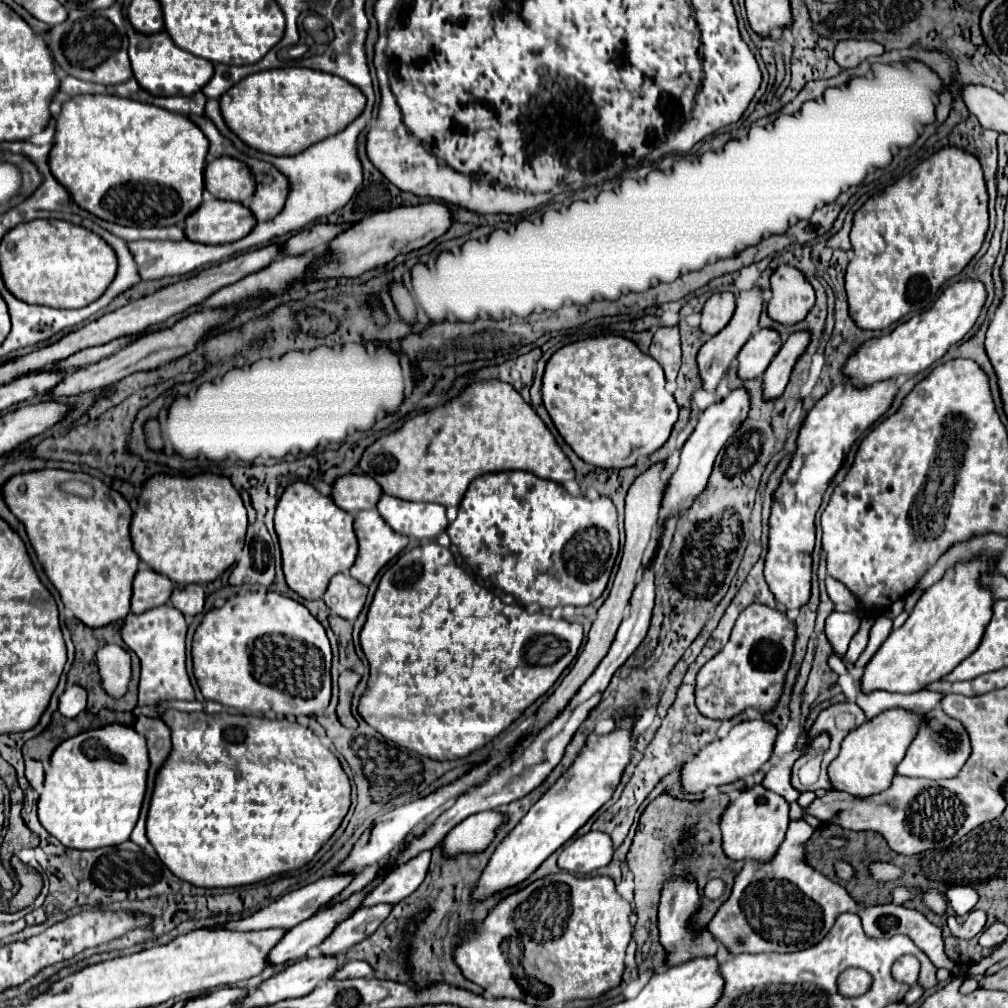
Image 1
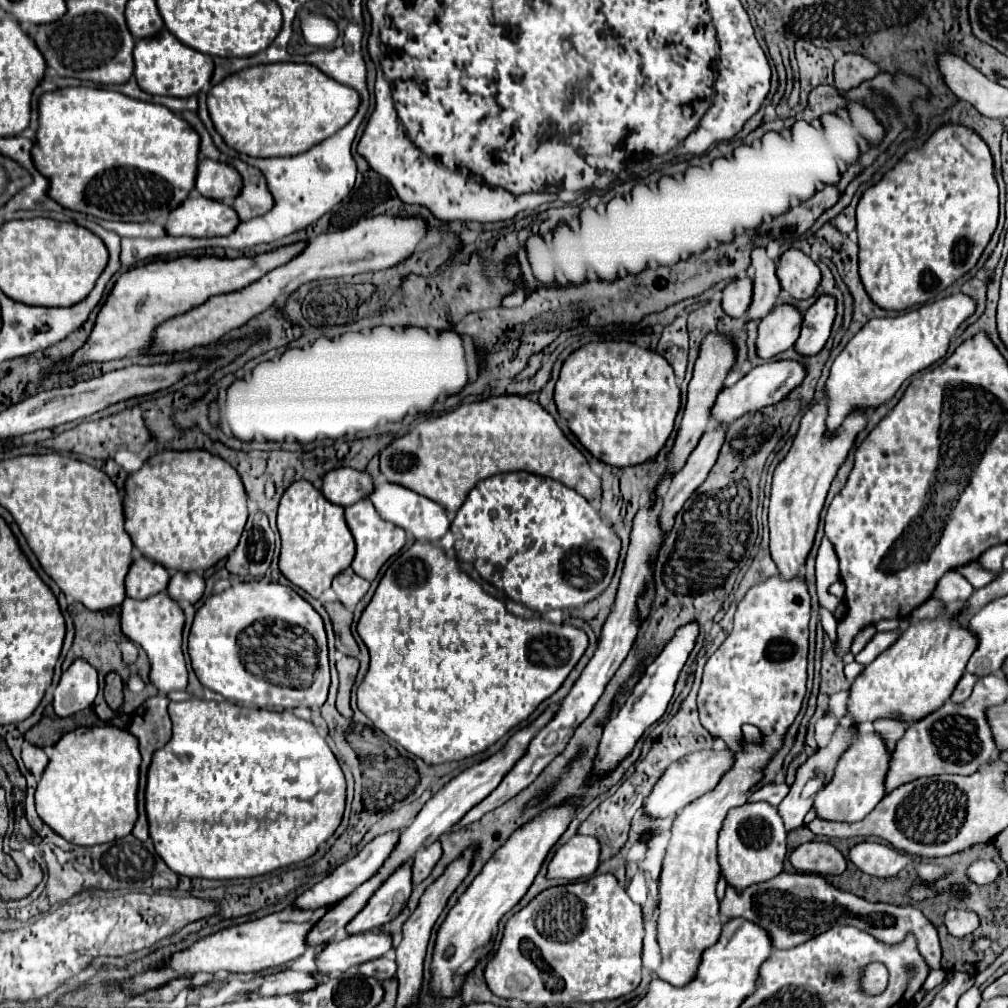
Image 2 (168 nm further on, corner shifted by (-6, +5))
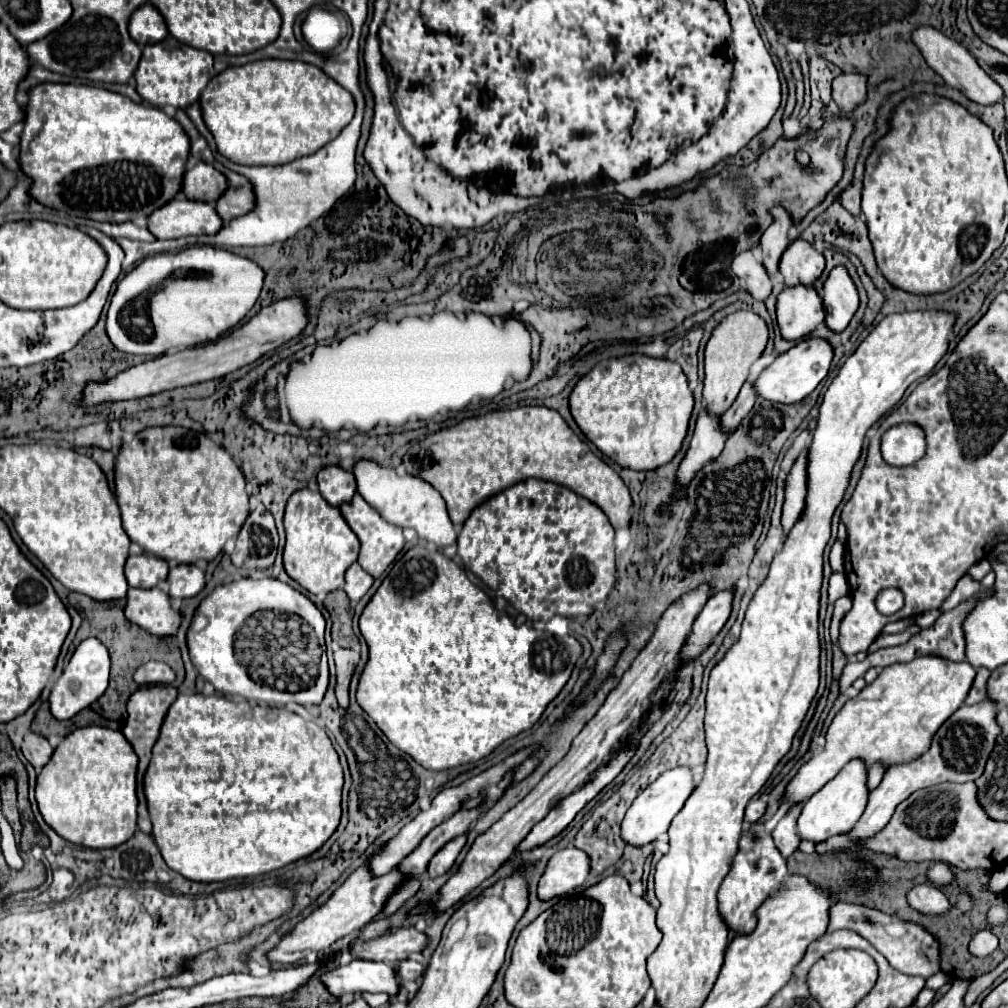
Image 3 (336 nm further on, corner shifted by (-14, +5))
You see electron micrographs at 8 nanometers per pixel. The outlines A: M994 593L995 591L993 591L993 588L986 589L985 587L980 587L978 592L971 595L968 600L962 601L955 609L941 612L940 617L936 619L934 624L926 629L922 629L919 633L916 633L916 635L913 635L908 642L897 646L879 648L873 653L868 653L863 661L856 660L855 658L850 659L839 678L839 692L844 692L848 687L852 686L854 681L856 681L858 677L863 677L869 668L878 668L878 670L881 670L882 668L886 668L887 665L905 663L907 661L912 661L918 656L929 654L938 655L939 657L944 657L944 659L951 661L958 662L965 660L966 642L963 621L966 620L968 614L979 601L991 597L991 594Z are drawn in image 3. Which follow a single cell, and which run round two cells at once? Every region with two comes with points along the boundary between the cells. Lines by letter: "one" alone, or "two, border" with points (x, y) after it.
A: one

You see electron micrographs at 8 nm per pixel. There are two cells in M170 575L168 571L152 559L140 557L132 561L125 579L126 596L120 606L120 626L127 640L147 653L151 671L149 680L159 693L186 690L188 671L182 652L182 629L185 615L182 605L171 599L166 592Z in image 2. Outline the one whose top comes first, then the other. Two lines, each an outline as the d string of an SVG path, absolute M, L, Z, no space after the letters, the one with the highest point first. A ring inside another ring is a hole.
M140 557L132 561L125 579L126 596L135 600L146 599L155 593L166 592L170 575L152 559Z
M168 592L155 593L151 597L135 600L125 597L120 606L120 626L127 640L147 653L151 671L149 680L158 688L159 693L186 690L188 687L188 671L184 653L182 652L182 629L185 615L182 605L171 599Z

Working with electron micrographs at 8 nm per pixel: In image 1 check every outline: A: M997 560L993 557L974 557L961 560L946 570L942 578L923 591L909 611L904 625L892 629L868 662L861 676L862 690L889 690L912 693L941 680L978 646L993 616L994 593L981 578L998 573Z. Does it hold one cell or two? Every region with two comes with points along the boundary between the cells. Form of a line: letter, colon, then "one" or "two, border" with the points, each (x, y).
A: one

